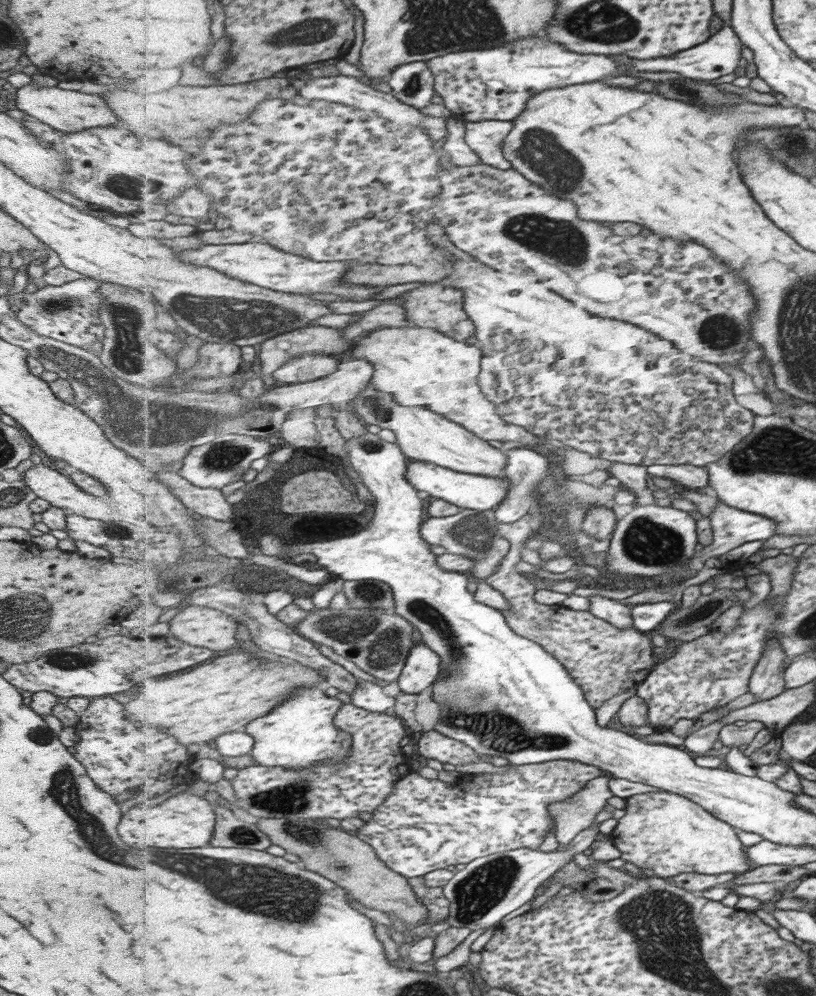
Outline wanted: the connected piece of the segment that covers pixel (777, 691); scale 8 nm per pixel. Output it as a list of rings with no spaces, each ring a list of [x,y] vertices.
[[[771,635],[768,640],[767,650],[750,678],[750,692],[757,697],[756,702],[775,698],[786,690],[787,654],[775,635]]]

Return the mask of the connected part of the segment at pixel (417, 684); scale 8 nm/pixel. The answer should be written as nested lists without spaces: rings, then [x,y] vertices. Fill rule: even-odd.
[[[423,640],[415,643],[410,651],[398,684],[402,692],[418,695],[439,678],[441,658]]]

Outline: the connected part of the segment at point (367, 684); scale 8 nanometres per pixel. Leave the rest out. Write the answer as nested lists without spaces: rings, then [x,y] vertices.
[[[360,679],[357,688],[350,696],[351,703],[361,709],[390,712],[395,706],[395,697],[387,696],[379,683]]]

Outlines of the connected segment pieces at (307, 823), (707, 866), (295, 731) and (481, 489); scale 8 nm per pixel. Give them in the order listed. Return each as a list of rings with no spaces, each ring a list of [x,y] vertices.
[[[259,818],[254,829],[262,830],[272,844],[279,845],[285,851],[298,856],[307,869],[318,872],[348,890],[351,897],[364,906],[396,914],[407,924],[403,933],[407,939],[409,939],[407,932],[411,928],[426,922],[428,908],[416,896],[409,879],[389,868],[378,857],[376,850],[357,835],[349,834],[342,828],[333,828],[323,819],[293,821]]]
[[[667,791],[637,794],[625,800],[626,813],[618,820],[616,827],[609,834],[615,846],[622,852],[622,859],[632,869],[649,868],[655,876],[670,880],[681,873],[725,874],[736,875],[749,872],[753,865],[748,860],[745,846],[741,844],[738,829],[728,822],[723,822],[716,815],[705,810],[704,806],[684,798],[679,794]]]
[[[324,686],[301,687],[284,703],[278,704],[266,717],[250,722],[245,729],[255,737],[251,756],[257,765],[306,769],[321,761],[343,763],[353,744],[353,737],[336,727],[335,718],[344,704],[325,694]]]
[[[415,460],[409,461],[406,477],[417,490],[427,492],[435,499],[446,500],[453,505],[459,506],[462,510],[492,511],[492,508],[501,505],[502,500],[505,500],[510,489],[510,480],[506,476],[467,474],[439,466],[435,463]]]

